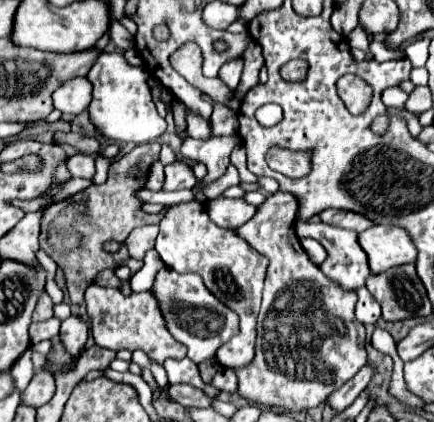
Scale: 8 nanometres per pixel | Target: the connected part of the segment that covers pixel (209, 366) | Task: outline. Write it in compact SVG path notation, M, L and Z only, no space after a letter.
M209 359L209 361L203 361L203 363L199 365L199 371L201 371L201 379L203 379L205 383L209 383L209 381L213 379L213 375L215 375L219 369L221 369L221 365L219 365L219 361L217 361L217 359Z

